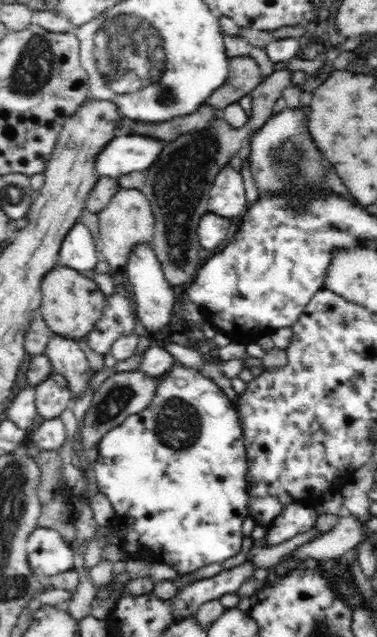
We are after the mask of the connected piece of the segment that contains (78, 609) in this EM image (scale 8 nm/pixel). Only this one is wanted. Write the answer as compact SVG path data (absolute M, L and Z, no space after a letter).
M83 551L82 559L83 565L81 567L74 567L73 571L77 573L80 584L78 589L73 594L71 599L65 603L67 610L70 612L70 615L80 621L82 617L90 615L90 603L94 601L96 594L99 592L100 588L97 587L93 580L91 579L90 567L85 566Z

